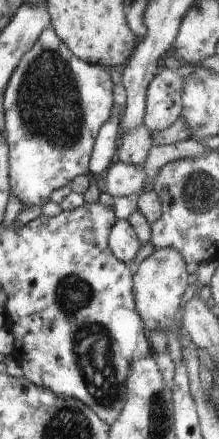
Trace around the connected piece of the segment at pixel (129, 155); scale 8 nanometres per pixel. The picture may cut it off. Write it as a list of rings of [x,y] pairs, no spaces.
[[[141,124],[139,128],[135,128],[133,132],[121,134],[119,138],[116,160],[125,162],[125,164],[133,164],[133,166],[141,166],[148,158],[149,149],[152,148],[151,131]]]

